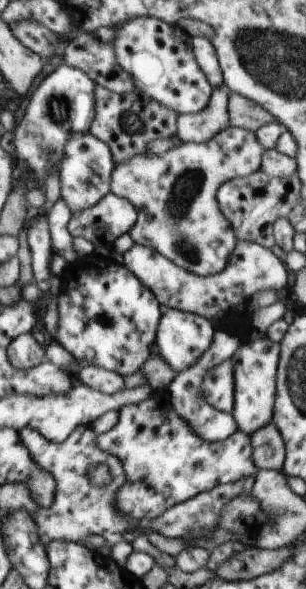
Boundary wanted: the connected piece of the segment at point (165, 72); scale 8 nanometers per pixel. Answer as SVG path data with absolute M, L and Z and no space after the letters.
M134 16L114 27L112 50L118 66L130 76L135 89L178 114L200 112L208 102L212 87L196 64L191 36L177 24L166 24L150 16Z

